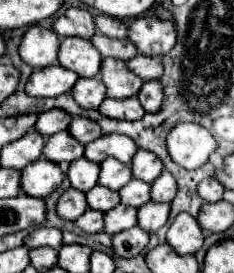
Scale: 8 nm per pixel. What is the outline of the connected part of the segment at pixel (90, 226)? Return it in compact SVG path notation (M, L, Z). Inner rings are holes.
M87 210L77 222L75 222L83 232L103 232L103 214L99 214L97 210Z

